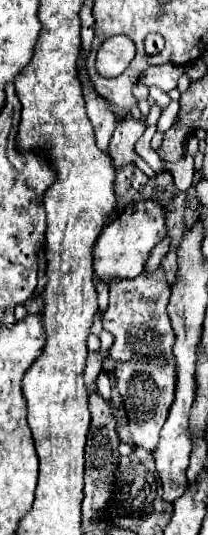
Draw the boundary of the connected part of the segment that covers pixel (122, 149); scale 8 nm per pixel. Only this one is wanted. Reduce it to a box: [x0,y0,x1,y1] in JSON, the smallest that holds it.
[109,119,157,178]

